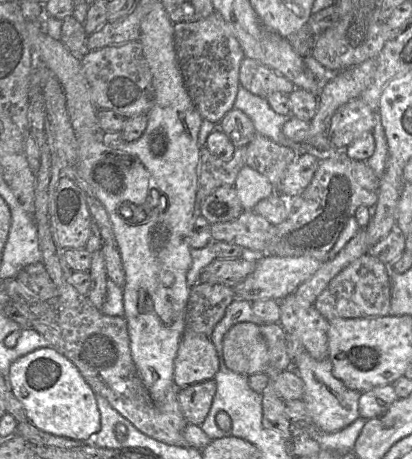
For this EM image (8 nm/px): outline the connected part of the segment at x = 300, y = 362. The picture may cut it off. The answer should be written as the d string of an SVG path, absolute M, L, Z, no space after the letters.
M303 351L293 361L290 369L294 369L304 382L304 402L309 412L310 422L327 433L339 431L350 425L359 417L358 400L361 392L347 388L332 373L332 362L329 358L315 360Z

